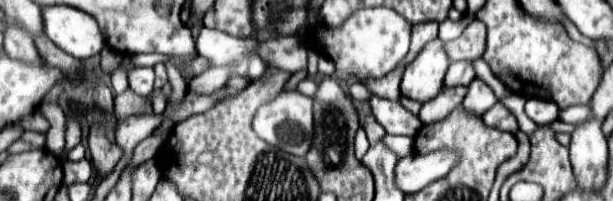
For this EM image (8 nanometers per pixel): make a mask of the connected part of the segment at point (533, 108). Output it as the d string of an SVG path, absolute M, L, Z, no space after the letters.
M526 100L526 114L532 118L536 124L550 124L558 118L558 106L550 100Z

